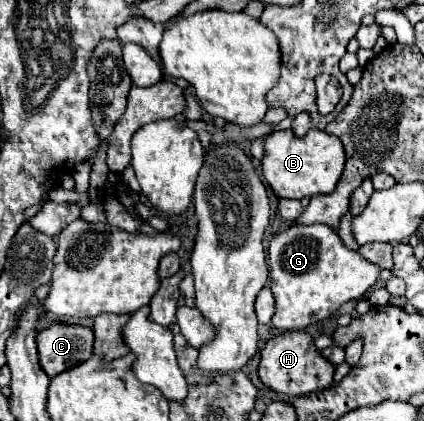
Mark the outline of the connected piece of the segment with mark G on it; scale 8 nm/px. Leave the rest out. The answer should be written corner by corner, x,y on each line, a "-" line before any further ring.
292,224
290,228
278,232
270,240
268,266
270,266
270,290
274,292
276,298
276,312
272,324
278,330
304,330
310,324
326,320
328,316
336,314
344,302
360,298
370,286
376,284
382,272
376,264
368,262
358,252
344,246
338,232
326,224
310,224
310,226

